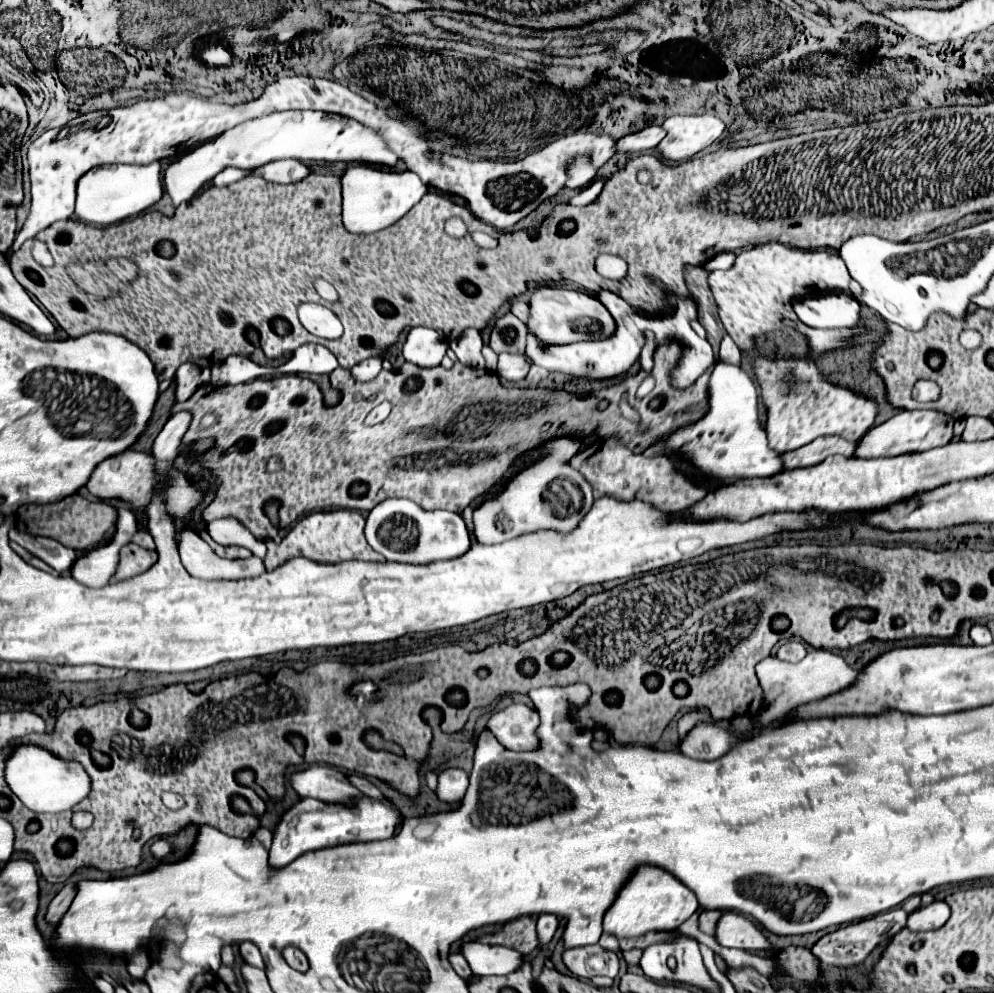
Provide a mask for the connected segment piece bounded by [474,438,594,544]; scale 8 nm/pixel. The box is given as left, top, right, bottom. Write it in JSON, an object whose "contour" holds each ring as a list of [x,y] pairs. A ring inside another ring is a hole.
{"contour":[[[556,438],[556,440],[546,442],[542,446],[542,450],[546,452],[544,458],[536,460],[532,466],[522,470],[518,476],[514,476],[506,484],[506,488],[498,496],[486,500],[480,508],[474,510],[476,540],[482,544],[498,544],[504,540],[512,540],[524,532],[534,532],[540,528],[554,528],[554,530],[562,530],[562,532],[570,532],[572,528],[576,528],[580,518],[588,512],[588,508],[594,502],[590,484],[570,466],[570,460],[578,452],[578,448],[580,448],[580,440],[576,440],[576,438]],[[554,480],[568,480],[582,490],[582,508],[578,512],[560,516],[554,510],[554,506],[550,506],[550,502],[546,500],[546,492],[550,490],[550,484]]]}

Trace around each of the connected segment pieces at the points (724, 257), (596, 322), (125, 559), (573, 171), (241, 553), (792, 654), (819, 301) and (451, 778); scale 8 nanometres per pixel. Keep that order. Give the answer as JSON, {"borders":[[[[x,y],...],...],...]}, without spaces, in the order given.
{"borders":[[[[720,252],[709,260],[706,264],[704,264],[703,268],[705,270],[713,271],[713,270],[727,270],[732,267],[735,261],[735,254],[733,252]]],[[[538,288],[530,298],[530,318],[526,322],[530,334],[534,334],[544,346],[564,346],[580,340],[608,338],[616,324],[598,298],[566,288]]],[[[126,544],[120,550],[120,562],[118,562],[118,570],[112,576],[112,582],[120,582],[126,578],[134,578],[142,572],[146,572],[148,568],[152,568],[158,560],[158,554],[152,550],[144,550],[136,544]]],[[[588,154],[578,156],[566,170],[566,188],[584,188],[588,186],[594,176],[598,174],[598,168],[592,164],[592,158]]],[[[216,544],[216,552],[224,558],[248,558],[250,556],[250,552],[240,546],[218,546]]],[[[790,640],[790,642],[786,642],[786,644],[780,646],[780,650],[778,650],[776,656],[778,656],[780,660],[786,660],[786,662],[796,664],[796,662],[800,662],[800,660],[806,656],[806,648],[804,648],[802,642]]],[[[832,292],[820,298],[802,298],[794,302],[800,322],[813,328],[852,328],[858,322],[860,304],[844,292]]],[[[460,768],[442,770],[438,774],[438,798],[442,802],[456,802],[462,800],[468,788],[468,776]]]]}

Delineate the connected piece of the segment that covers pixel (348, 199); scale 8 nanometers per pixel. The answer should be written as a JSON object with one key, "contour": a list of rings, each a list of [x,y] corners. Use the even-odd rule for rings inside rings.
{"contour":[[[350,164],[342,182],[342,220],[352,234],[370,234],[398,222],[428,192],[422,180],[412,172],[382,172],[368,164]]]}

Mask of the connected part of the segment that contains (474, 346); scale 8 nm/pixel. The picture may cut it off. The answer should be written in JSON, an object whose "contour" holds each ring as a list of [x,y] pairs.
{"contour":[[[466,330],[450,346],[462,364],[468,364],[474,368],[486,368],[484,356],[482,356],[482,338],[478,330]]]}

